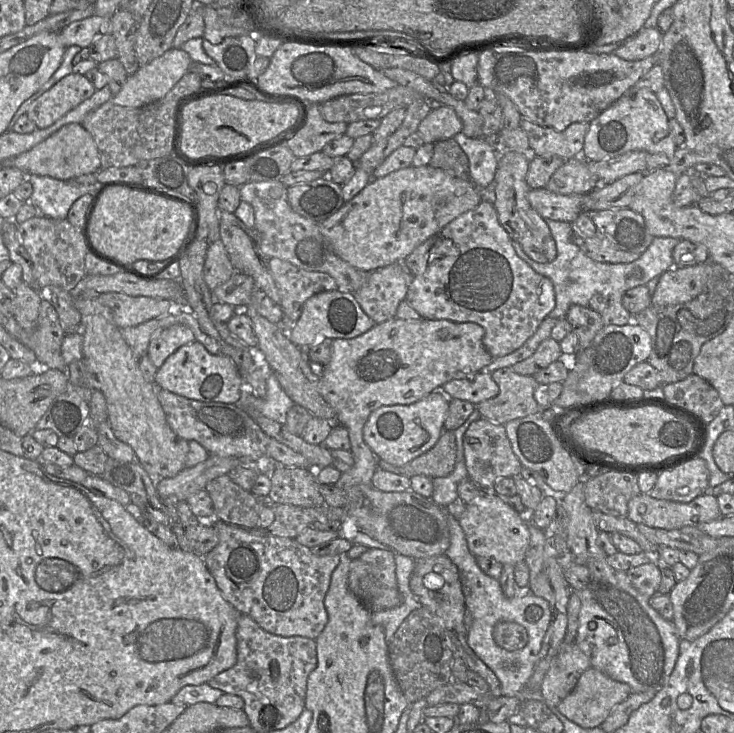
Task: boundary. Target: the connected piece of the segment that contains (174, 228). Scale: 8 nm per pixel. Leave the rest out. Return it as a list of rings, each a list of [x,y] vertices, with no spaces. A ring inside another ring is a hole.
[[[114,186],[108,188],[101,195],[89,224],[89,236],[94,247],[122,262],[140,259],[160,262],[177,254],[189,233],[191,219],[192,211],[185,204],[141,191]]]

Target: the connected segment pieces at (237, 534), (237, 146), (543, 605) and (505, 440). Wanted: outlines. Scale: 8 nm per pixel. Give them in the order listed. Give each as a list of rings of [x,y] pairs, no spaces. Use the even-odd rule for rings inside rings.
[[[216,519],[211,524],[219,542],[203,558],[225,600],[269,633],[315,640],[328,621],[324,598],[340,556],[314,555],[295,539],[273,536],[260,528],[245,529]]]
[[[230,89],[193,101],[183,109],[180,148],[187,156],[197,159],[233,157],[280,136],[298,120],[299,113],[294,104],[265,101],[251,89]]]
[[[448,513],[450,546],[446,555],[458,567],[462,591],[468,613],[468,645],[474,653],[495,673],[501,684],[501,695],[518,696],[524,690],[531,677],[543,638],[551,622],[551,610],[547,600],[533,594],[530,589],[520,589],[513,598],[507,598],[499,580],[484,573],[477,563],[476,556],[469,550],[464,531],[459,521]],[[535,605],[542,609],[541,618],[530,623],[525,618],[526,609]],[[498,622],[516,622],[528,632],[528,642],[520,650],[508,651],[494,641],[493,628]]]
[[[481,417],[468,427],[463,444],[468,478],[482,490],[493,491],[500,478],[520,475],[522,464],[512,449],[505,425]]]

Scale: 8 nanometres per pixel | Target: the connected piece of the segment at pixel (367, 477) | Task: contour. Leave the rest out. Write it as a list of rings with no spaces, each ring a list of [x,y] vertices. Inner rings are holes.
[[[392,318],[380,324],[376,324],[372,329],[363,333],[362,335],[352,338],[352,339],[334,339],[332,340],[331,347],[331,359],[330,362],[324,367],[318,367],[319,371],[319,392],[325,401],[332,407],[336,414],[336,422],[338,425],[345,427],[349,433],[350,443],[351,443],[351,453],[354,457],[353,467],[342,473],[340,479],[335,484],[340,489],[348,489],[352,486],[359,484],[369,484],[371,485],[372,478],[375,472],[379,469],[378,459],[365,443],[363,438],[363,428],[370,416],[370,414],[376,409],[382,406],[391,405],[410,405],[413,404],[434,391],[441,390],[442,386],[449,381],[456,379],[465,379],[469,376],[474,376],[475,374],[486,370],[488,365],[490,365],[495,359],[494,357],[485,349],[483,344],[483,338],[485,335],[485,330],[476,323],[456,323],[449,320],[401,320],[398,318]]]

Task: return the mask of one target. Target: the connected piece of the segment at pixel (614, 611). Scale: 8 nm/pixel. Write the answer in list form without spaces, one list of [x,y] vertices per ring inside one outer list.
[[[582,477],[577,484],[572,488],[572,490],[565,494],[564,496],[558,496],[560,500],[560,507],[562,507],[567,515],[568,515],[568,547],[572,556],[574,557],[574,561],[578,564],[586,565],[590,571],[590,581],[588,585],[582,590],[575,591],[580,598],[581,601],[581,609],[579,613],[579,626],[577,630],[577,635],[575,638],[576,645],[580,648],[580,650],[589,658],[590,667],[593,667],[611,679],[623,682],[627,684],[632,692],[641,693],[641,692],[658,692],[663,688],[663,686],[668,682],[669,677],[675,667],[676,661],[679,656],[679,644],[680,639],[676,630],[675,625],[672,621],[668,621],[664,619],[654,608],[649,604],[649,599],[642,593],[640,593],[636,588],[633,587],[631,582],[629,581],[626,572],[619,571],[611,567],[607,562],[608,555],[603,551],[597,544],[597,538],[599,535],[599,530],[594,524],[592,518],[592,509],[587,505],[584,495],[584,486],[586,480],[589,479],[587,477]]]

